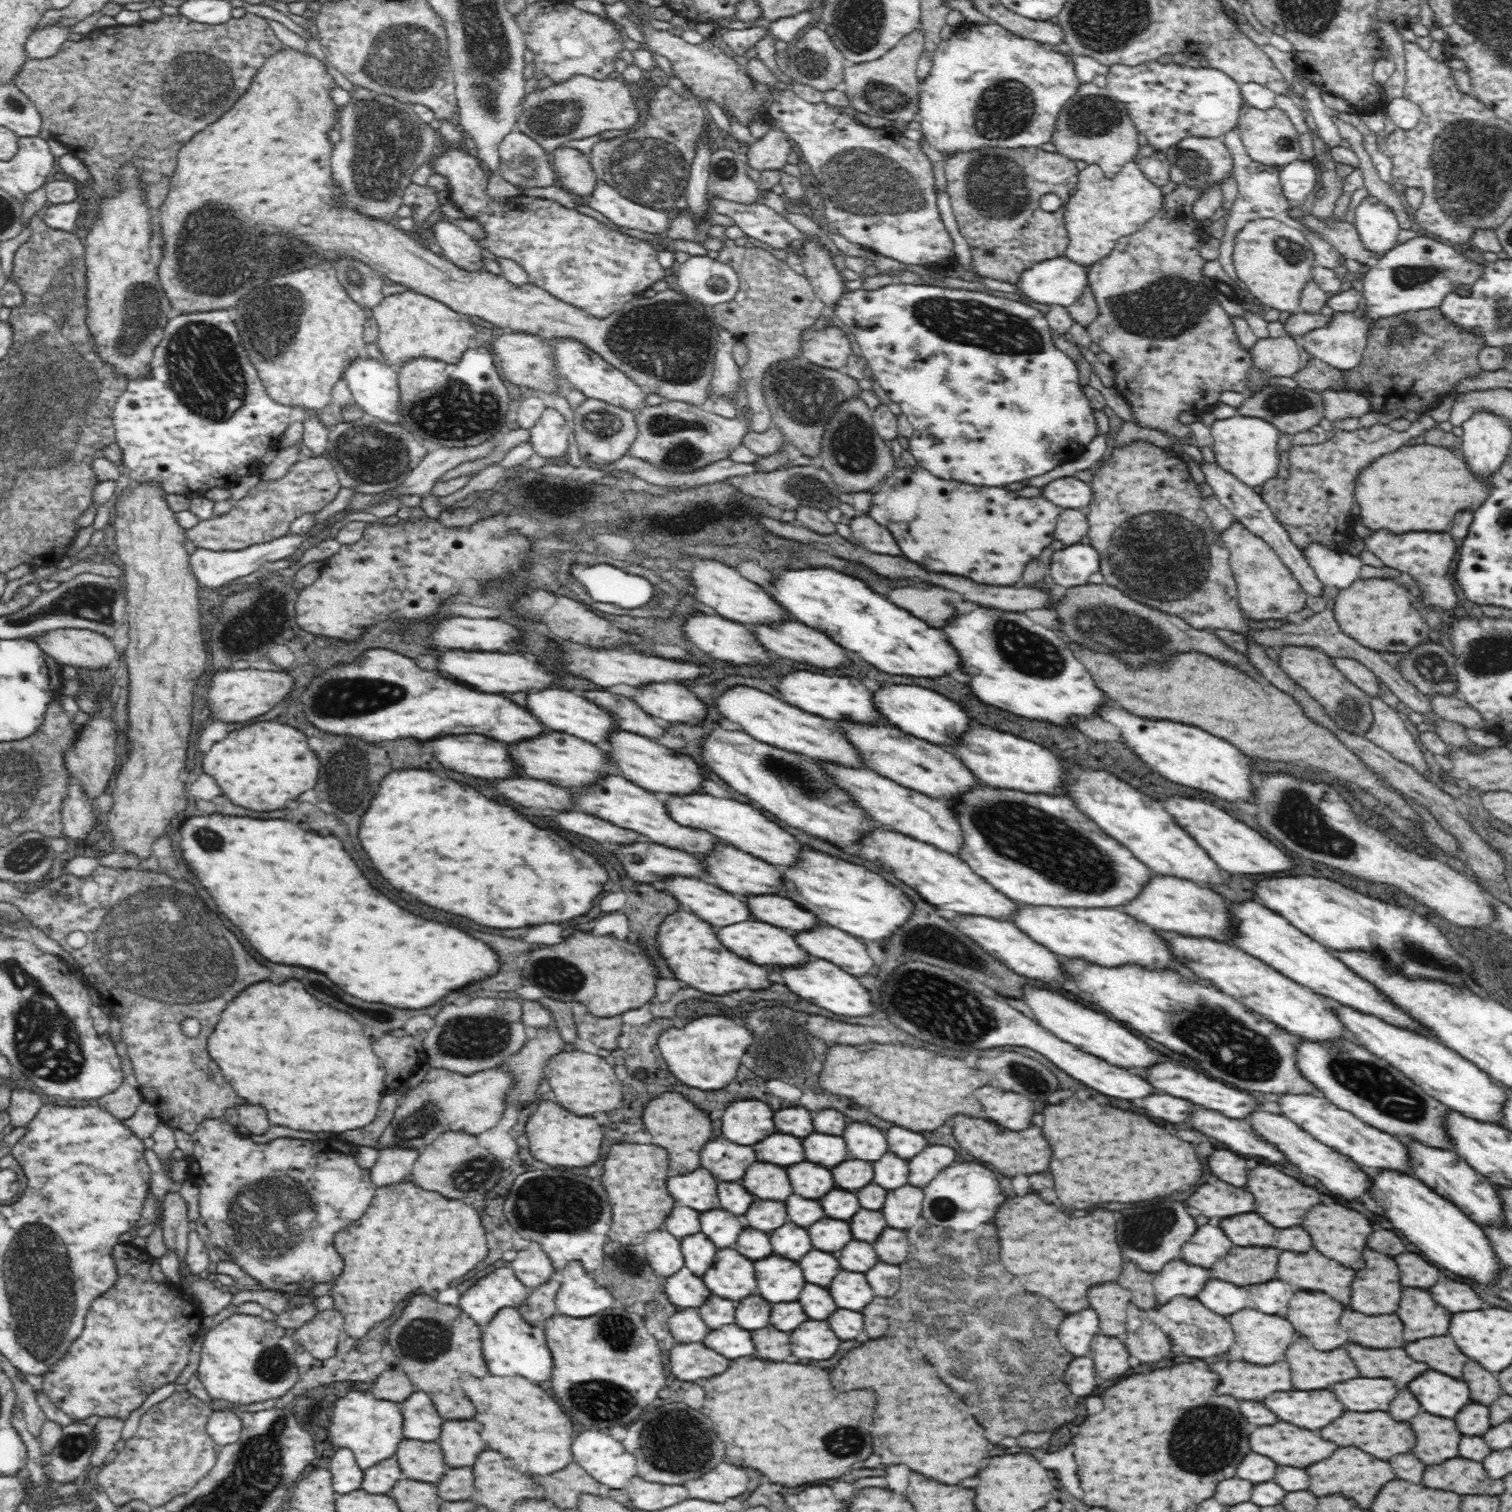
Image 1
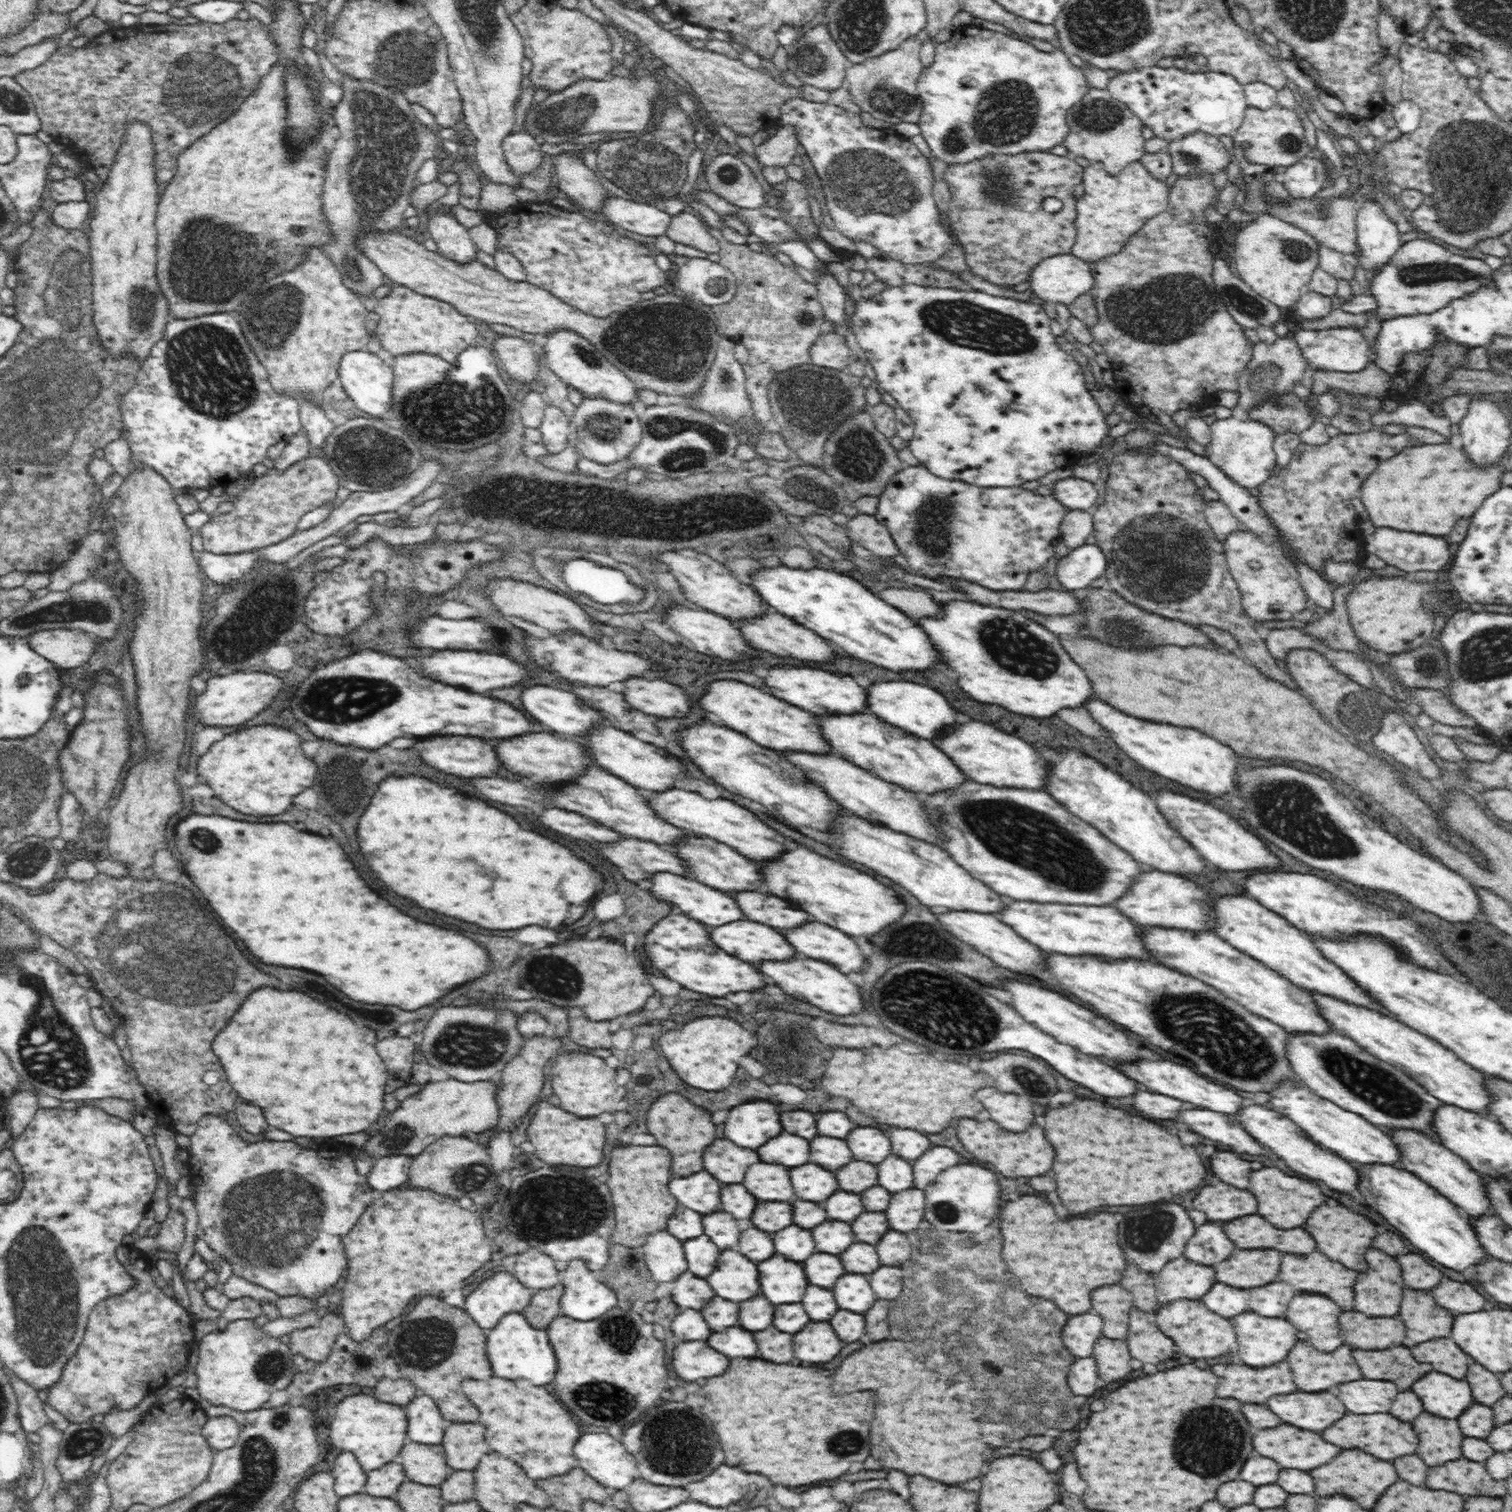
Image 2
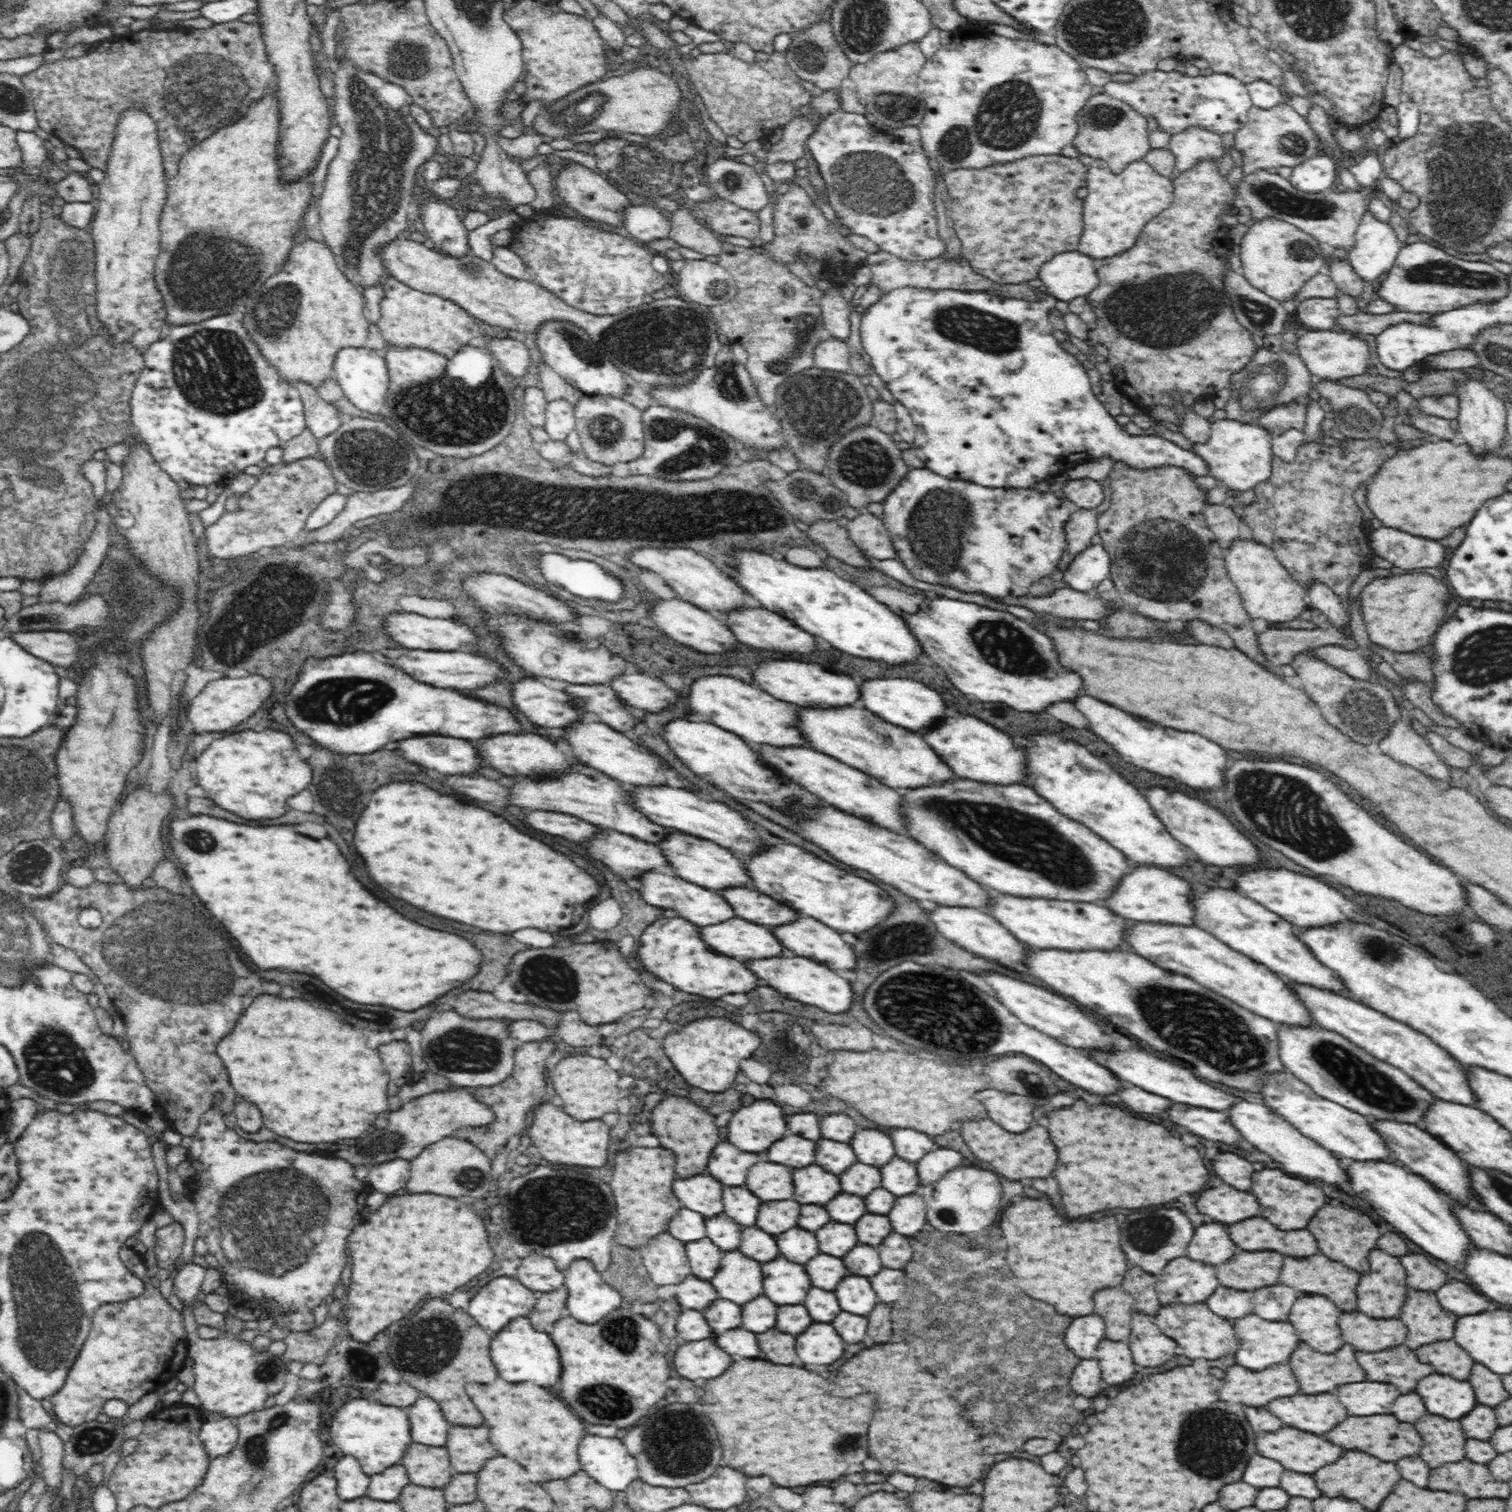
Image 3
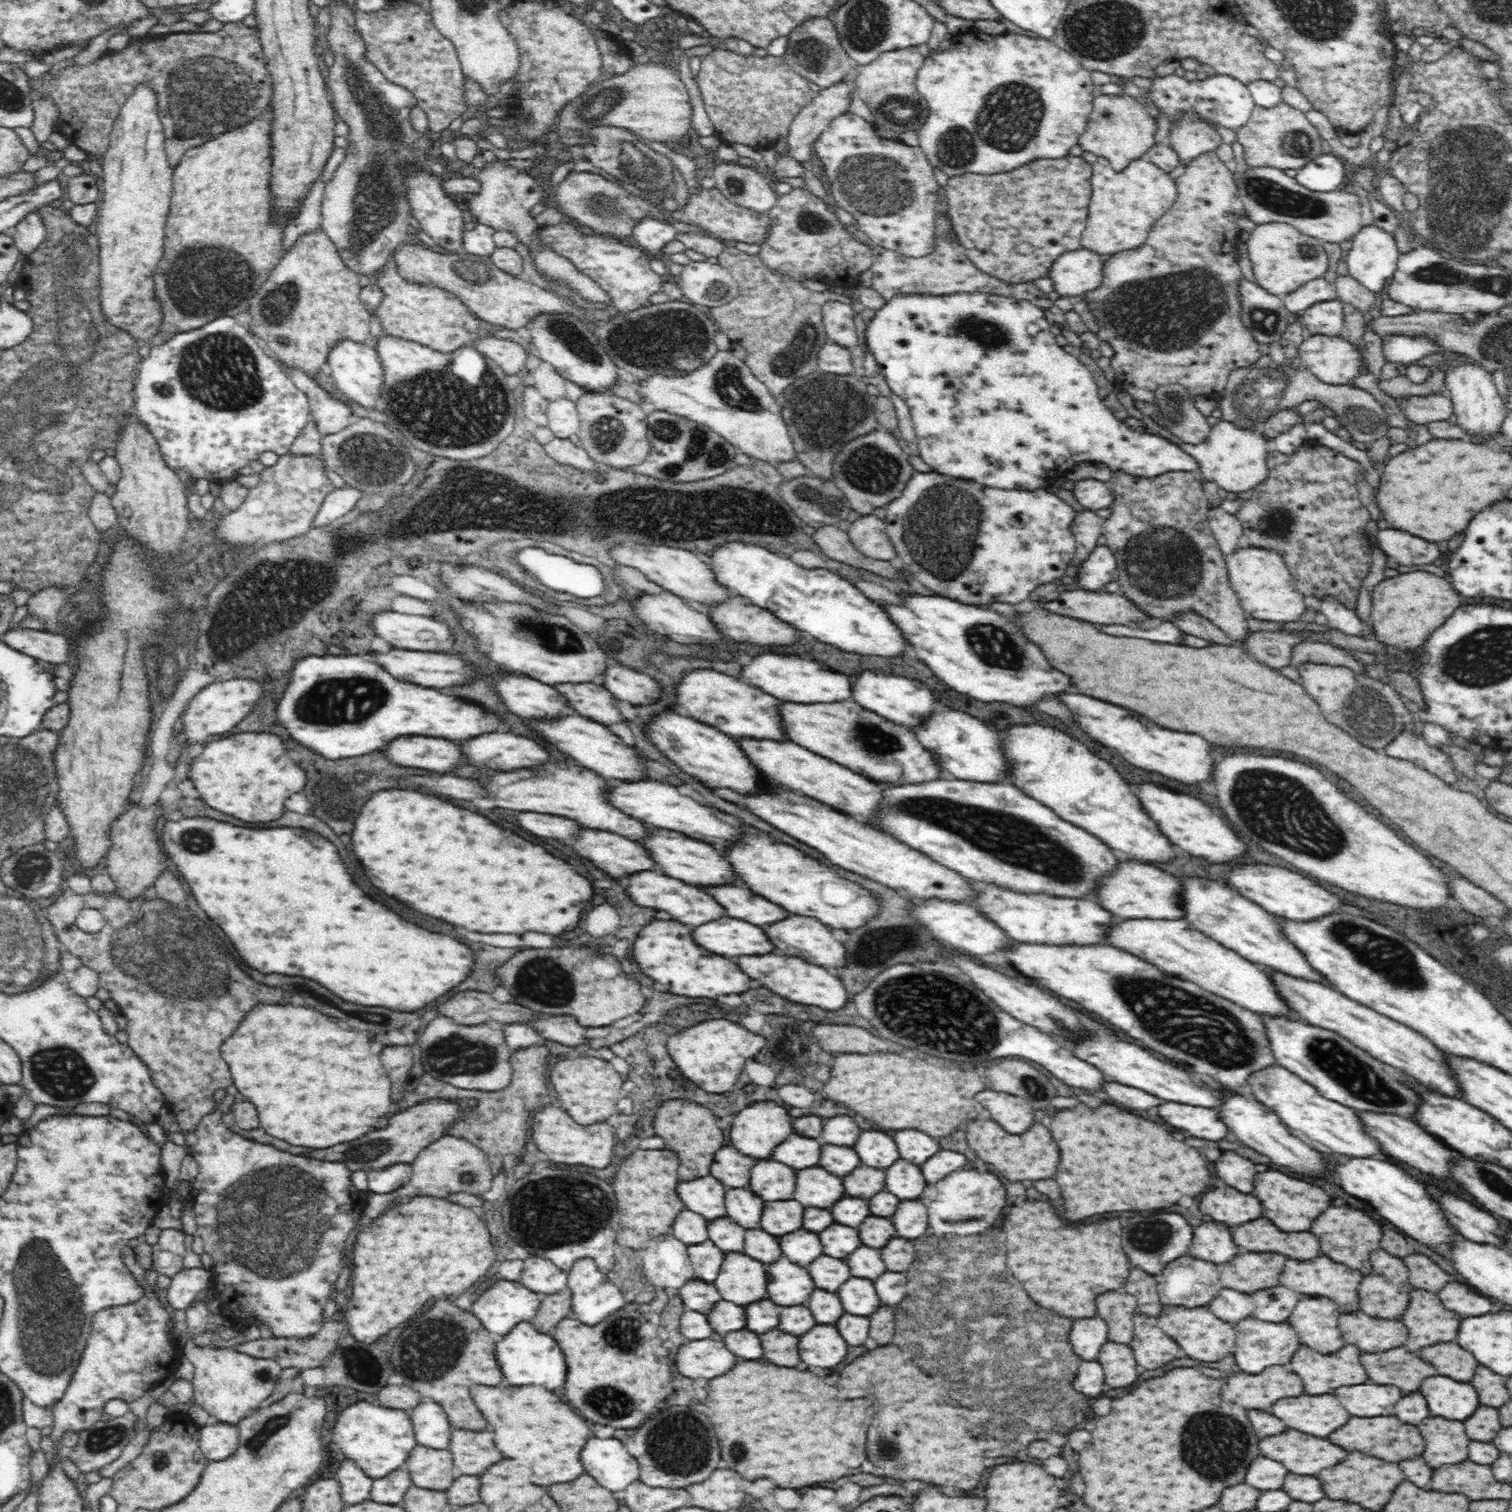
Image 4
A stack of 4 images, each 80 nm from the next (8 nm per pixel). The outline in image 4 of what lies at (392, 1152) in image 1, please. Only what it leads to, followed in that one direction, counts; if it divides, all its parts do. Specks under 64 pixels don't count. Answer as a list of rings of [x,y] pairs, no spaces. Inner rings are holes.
[[[394,1164],[382,1171],[367,1173],[368,1193],[388,1194],[405,1186],[411,1178],[411,1165]]]

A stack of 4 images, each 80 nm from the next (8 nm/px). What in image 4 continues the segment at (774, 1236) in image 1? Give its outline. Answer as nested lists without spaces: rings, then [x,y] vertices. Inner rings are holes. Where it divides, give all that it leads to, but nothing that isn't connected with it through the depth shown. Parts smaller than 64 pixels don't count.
[[[808,1230],[790,1232],[790,1236],[780,1236],[778,1242],[780,1242],[784,1256],[790,1262],[798,1262],[802,1266],[808,1266],[808,1262],[822,1256],[822,1244],[818,1236]]]

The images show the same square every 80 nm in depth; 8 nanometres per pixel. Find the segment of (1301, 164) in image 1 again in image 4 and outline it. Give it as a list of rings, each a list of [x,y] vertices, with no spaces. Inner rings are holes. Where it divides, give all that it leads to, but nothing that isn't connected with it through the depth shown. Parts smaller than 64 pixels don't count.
[[[1329,151],[1297,169],[1294,179],[1314,192],[1339,190],[1348,177],[1348,165]]]

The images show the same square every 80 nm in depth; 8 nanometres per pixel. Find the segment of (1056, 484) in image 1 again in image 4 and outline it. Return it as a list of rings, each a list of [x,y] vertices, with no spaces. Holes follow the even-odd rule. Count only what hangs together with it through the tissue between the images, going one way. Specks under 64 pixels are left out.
[[[1088,478],[1076,481],[1070,491],[1078,504],[1091,511],[1108,508],[1114,501],[1112,490],[1105,482],[1099,480]]]

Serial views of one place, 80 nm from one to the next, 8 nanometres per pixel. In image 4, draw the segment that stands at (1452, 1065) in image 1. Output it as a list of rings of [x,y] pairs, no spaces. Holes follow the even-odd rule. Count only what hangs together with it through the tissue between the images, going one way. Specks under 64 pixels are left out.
[[[1268,968],[1266,971],[1281,997],[1289,1004],[1299,1020],[1302,1018],[1303,1022],[1315,1027],[1337,1032],[1358,1048],[1369,1052],[1375,1059],[1399,1069],[1426,1088],[1444,1096],[1463,1100],[1463,1095],[1460,1094],[1459,1087],[1456,1086],[1455,1079],[1452,1078],[1451,1071],[1448,1069],[1447,1059],[1444,1058],[1446,1053],[1423,1034],[1414,1032],[1405,1024],[1394,1022],[1391,1018],[1346,998],[1340,991],[1328,988],[1328,984],[1299,979],[1283,972],[1268,970]]]

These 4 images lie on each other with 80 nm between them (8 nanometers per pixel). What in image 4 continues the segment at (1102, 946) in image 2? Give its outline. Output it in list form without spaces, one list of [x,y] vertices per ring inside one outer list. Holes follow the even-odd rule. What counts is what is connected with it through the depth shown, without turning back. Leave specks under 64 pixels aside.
[[[986,884],[976,900],[980,912],[1010,938],[1028,944],[1102,944],[1102,932],[1112,924],[1112,914],[1092,900],[1056,898],[1046,894],[1016,894]]]

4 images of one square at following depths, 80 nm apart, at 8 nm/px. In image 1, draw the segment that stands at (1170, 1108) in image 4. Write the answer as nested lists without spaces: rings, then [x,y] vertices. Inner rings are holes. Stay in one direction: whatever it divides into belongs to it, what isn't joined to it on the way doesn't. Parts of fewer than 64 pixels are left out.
[[[1198,1110],[1194,1112],[1192,1120],[1196,1130],[1204,1132],[1206,1136],[1212,1136],[1220,1142],[1226,1144],[1228,1150],[1238,1152],[1238,1154],[1252,1154],[1252,1156],[1262,1156],[1268,1158],[1270,1162],[1280,1162],[1286,1166],[1286,1160],[1266,1144],[1266,1140],[1258,1140],[1250,1128],[1246,1128],[1246,1120],[1234,1120],[1226,1118],[1220,1112],[1210,1112],[1210,1110]]]

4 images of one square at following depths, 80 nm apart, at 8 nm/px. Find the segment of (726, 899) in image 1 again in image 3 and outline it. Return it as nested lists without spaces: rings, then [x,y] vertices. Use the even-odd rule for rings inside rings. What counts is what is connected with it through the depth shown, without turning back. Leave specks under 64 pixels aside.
[[[646,872],[640,878],[640,884],[642,884],[642,888],[640,888],[642,898],[648,904],[676,910],[678,916],[694,922],[696,926],[718,924],[718,920],[730,920],[730,908],[726,908],[726,900],[722,900],[722,896],[718,896],[712,890],[694,886],[694,884],[686,884],[686,880],[678,880],[676,876],[666,876],[666,874],[658,874],[658,872]]]

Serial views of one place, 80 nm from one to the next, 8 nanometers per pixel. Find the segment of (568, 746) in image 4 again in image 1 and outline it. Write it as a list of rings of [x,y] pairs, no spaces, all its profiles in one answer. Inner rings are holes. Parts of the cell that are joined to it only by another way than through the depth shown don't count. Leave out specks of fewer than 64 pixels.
[[[614,732],[610,738],[612,746],[612,764],[634,784],[652,791],[661,796],[698,794],[703,787],[702,783],[707,778],[708,772],[703,772],[703,766],[686,753],[672,750],[656,743],[655,739],[632,732]]]

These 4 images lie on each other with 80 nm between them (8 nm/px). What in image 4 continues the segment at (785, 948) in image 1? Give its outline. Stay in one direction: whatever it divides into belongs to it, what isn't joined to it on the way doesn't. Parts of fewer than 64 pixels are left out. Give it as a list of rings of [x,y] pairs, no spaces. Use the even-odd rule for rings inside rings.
[[[722,918],[698,926],[694,930],[694,940],[706,950],[726,958],[740,954],[762,956],[762,952],[774,952],[774,944],[766,940],[762,928],[734,918]]]

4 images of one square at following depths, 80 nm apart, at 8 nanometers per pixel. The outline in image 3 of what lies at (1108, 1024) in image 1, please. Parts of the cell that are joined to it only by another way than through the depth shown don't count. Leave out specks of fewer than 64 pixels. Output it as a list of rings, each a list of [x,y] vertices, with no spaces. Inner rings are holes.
[[[996,972],[982,974],[982,978],[996,990],[1000,996],[999,1002],[1024,1024],[1028,1024],[1044,1034],[1050,1034],[1056,1040],[1062,1040],[1062,1044],[1066,1044],[1066,1046],[1074,1046],[1074,1048],[1082,1048],[1082,1050],[1086,1050],[1086,1048],[1092,1048],[1092,1050],[1112,1050],[1114,1048],[1116,1050],[1116,1042],[1100,1028],[1100,1024],[1094,1022],[1088,1014],[1080,1012],[1078,1006],[1064,1000],[1062,996],[1052,994],[1040,986],[1032,986],[1028,982],[1020,982],[1020,980],[1014,980],[1014,978],[996,974]],[[1106,1044],[1110,1044],[1110,1046],[1106,1046]]]

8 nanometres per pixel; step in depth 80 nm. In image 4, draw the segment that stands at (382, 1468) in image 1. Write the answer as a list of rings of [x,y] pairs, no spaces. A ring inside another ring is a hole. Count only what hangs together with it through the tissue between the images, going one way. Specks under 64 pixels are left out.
[[[398,1468],[380,1479],[372,1479],[371,1500],[382,1504],[398,1505],[413,1484],[406,1468]]]

